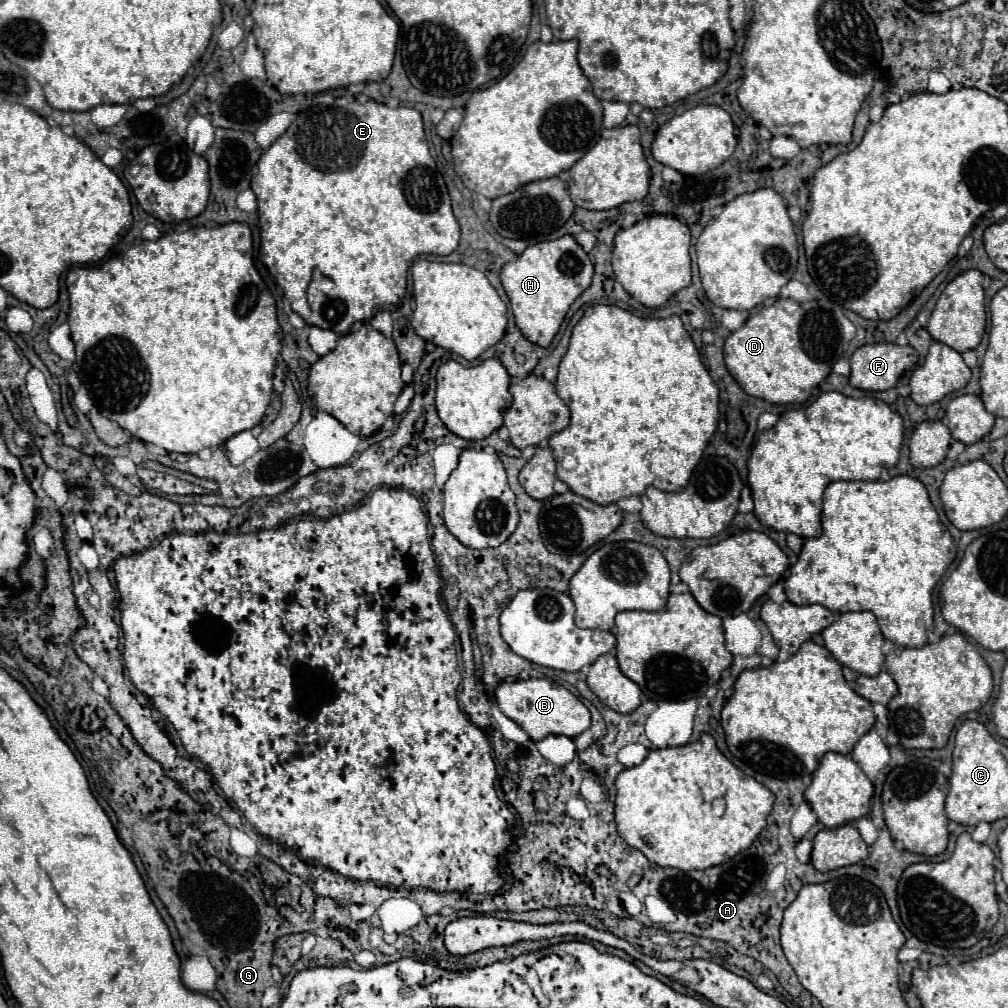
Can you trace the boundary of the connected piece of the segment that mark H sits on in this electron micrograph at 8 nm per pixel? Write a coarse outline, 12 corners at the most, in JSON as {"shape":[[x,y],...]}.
{"shape":[[565,235],[503,265],[521,333],[547,347],[593,263]]}

